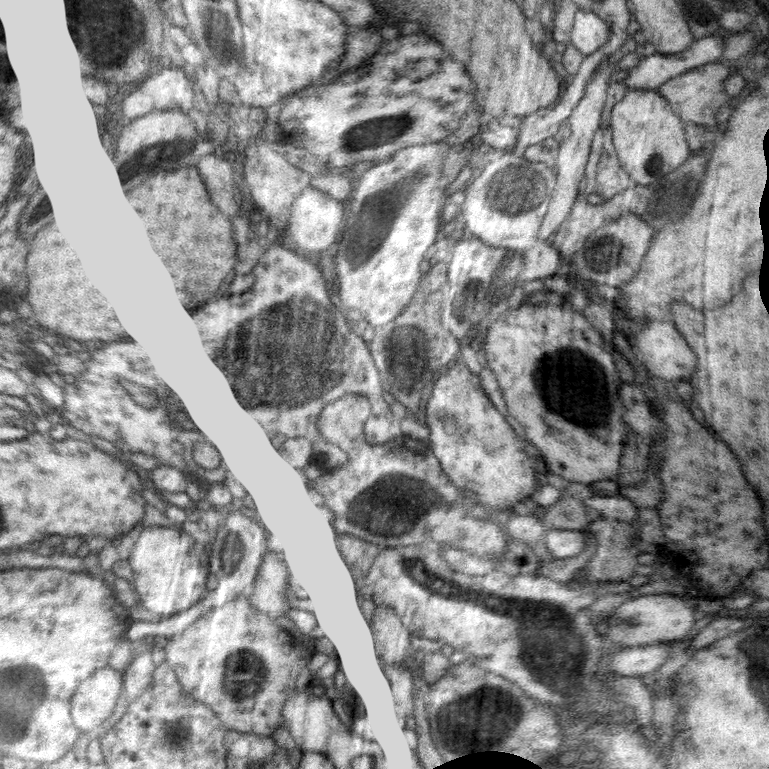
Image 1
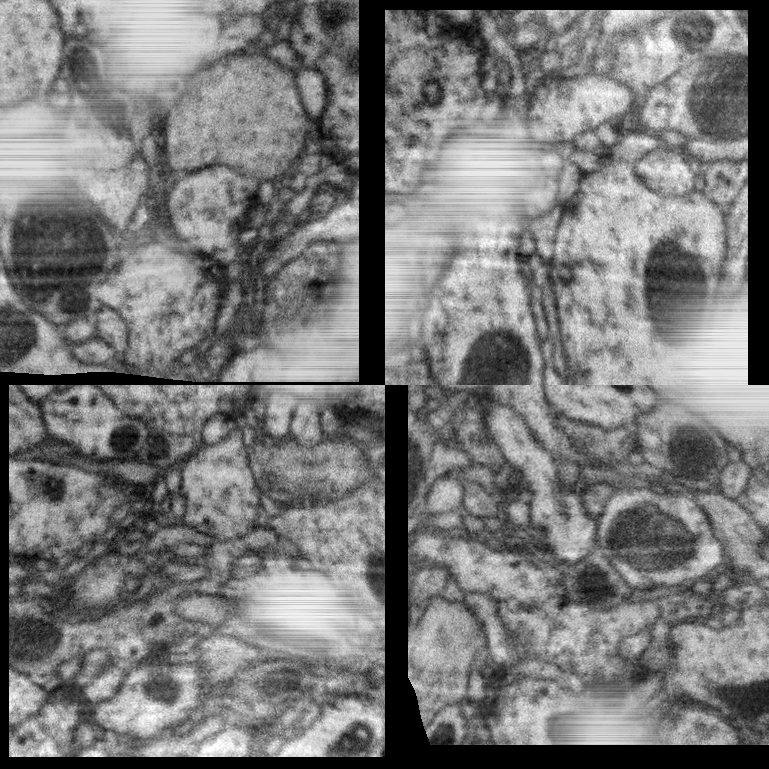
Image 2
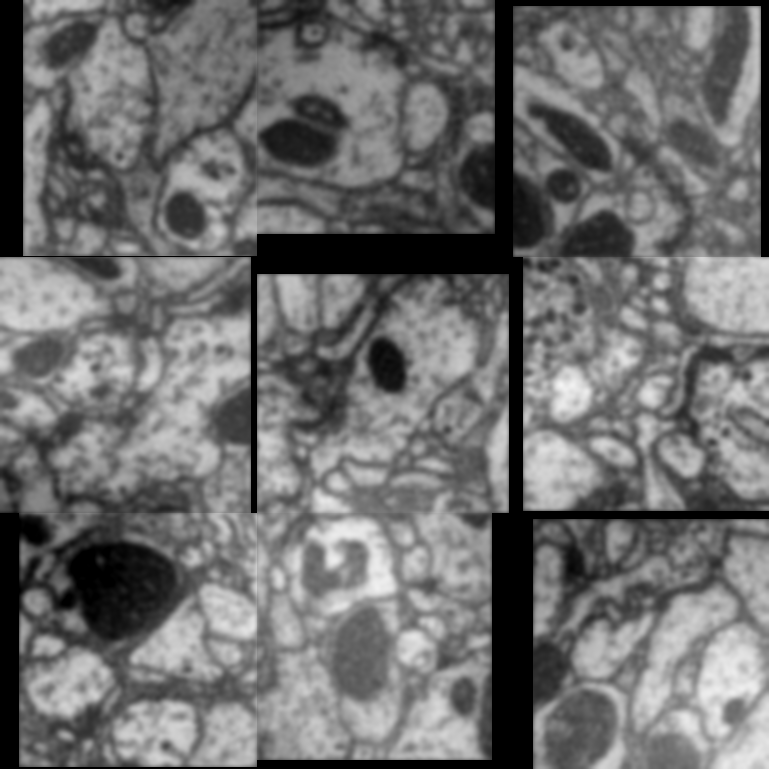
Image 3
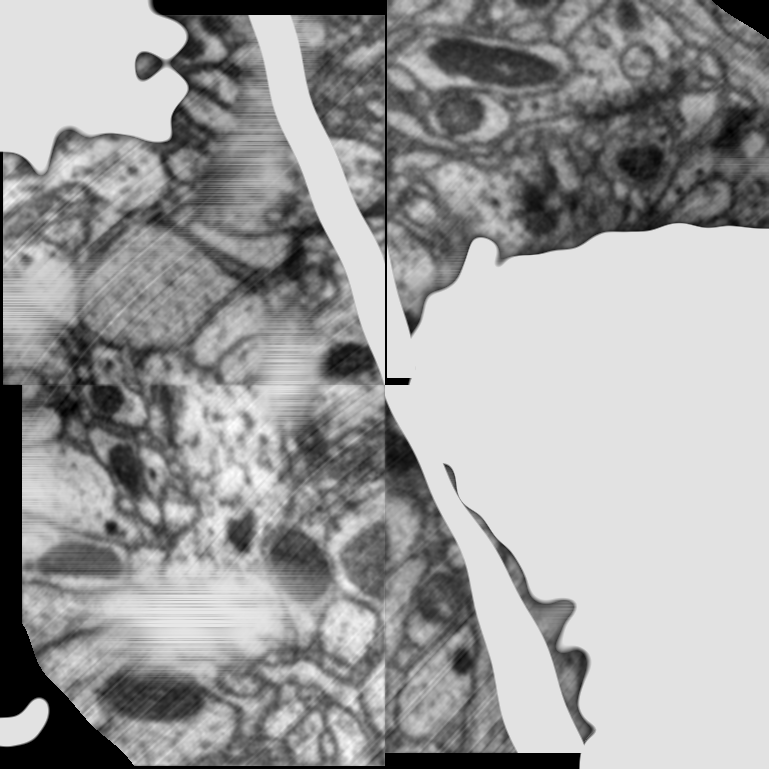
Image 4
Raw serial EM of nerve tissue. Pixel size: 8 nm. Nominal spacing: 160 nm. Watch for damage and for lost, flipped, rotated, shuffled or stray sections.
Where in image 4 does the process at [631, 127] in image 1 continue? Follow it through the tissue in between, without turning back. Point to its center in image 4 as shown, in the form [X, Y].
[436, 690]

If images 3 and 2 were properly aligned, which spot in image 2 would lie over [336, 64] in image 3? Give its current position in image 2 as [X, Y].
[595, 254]

